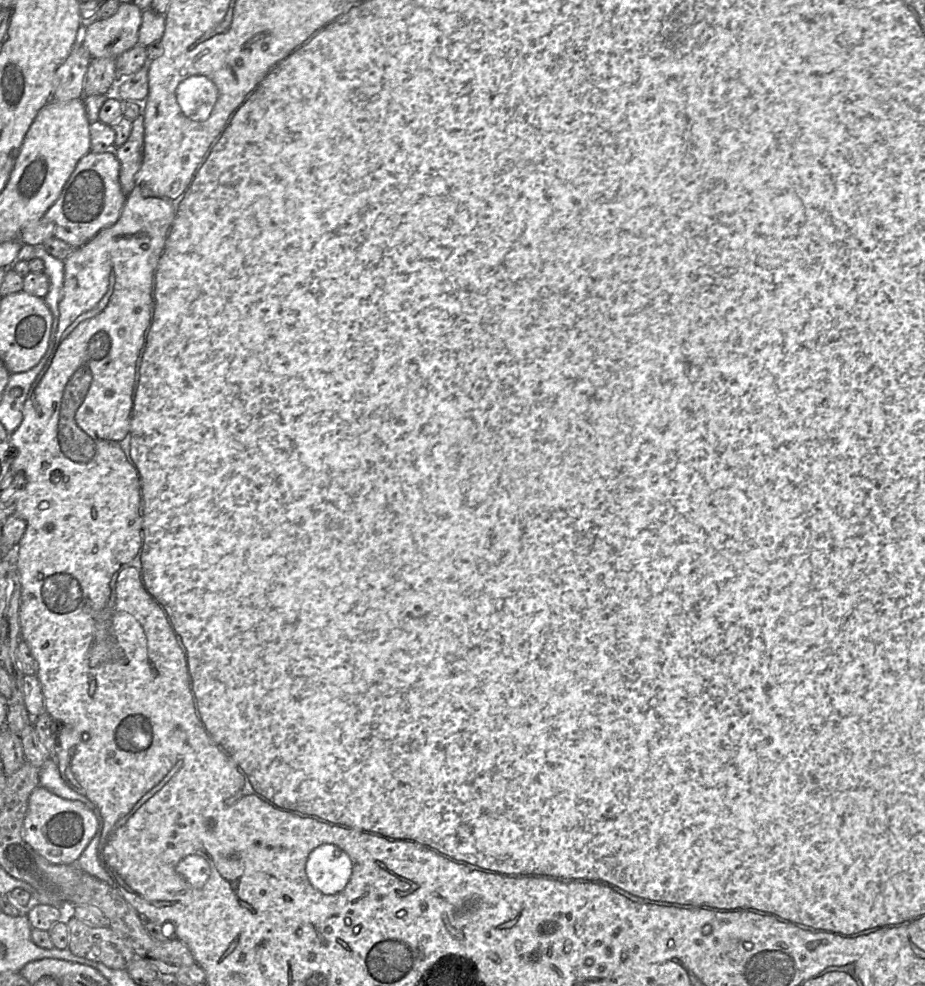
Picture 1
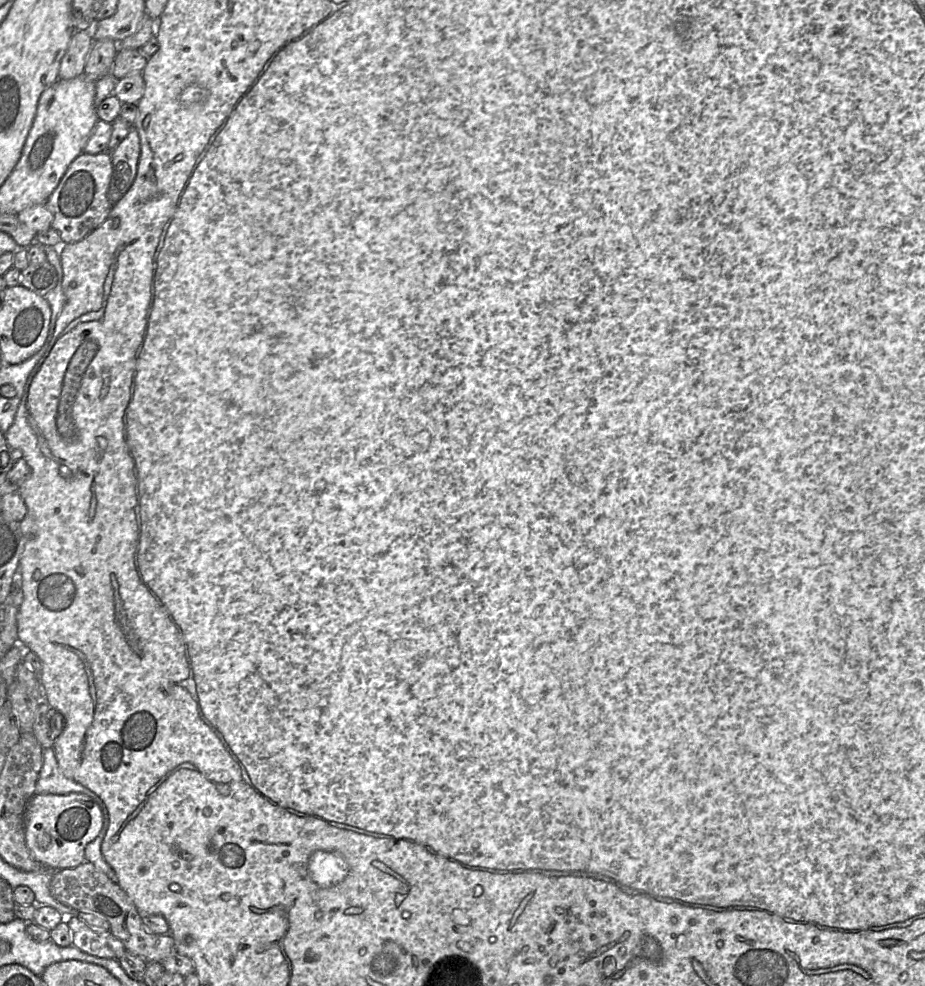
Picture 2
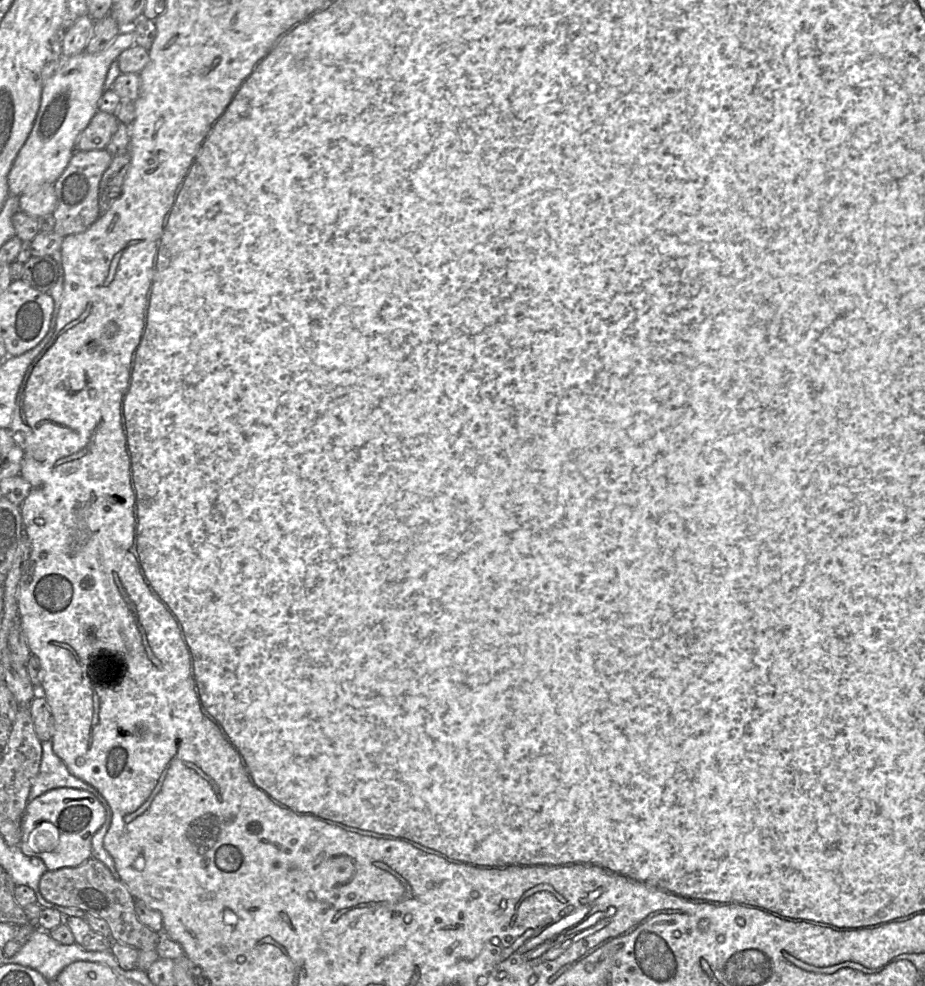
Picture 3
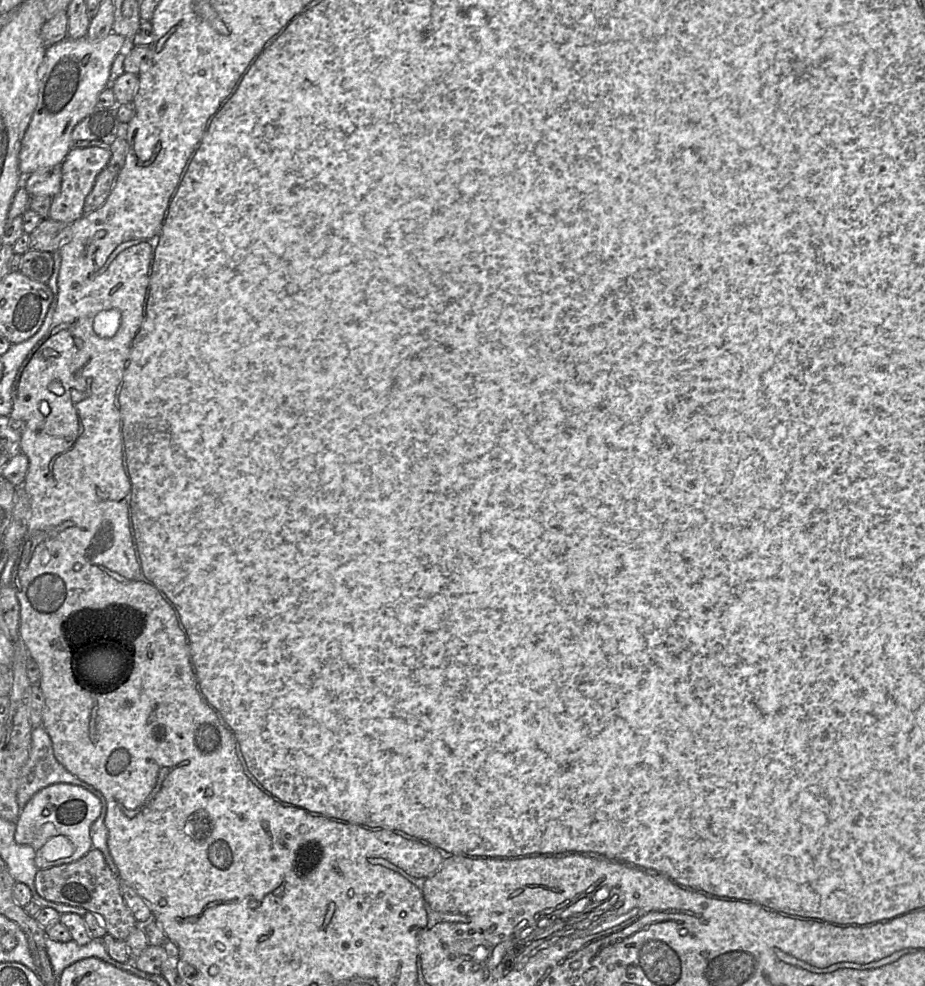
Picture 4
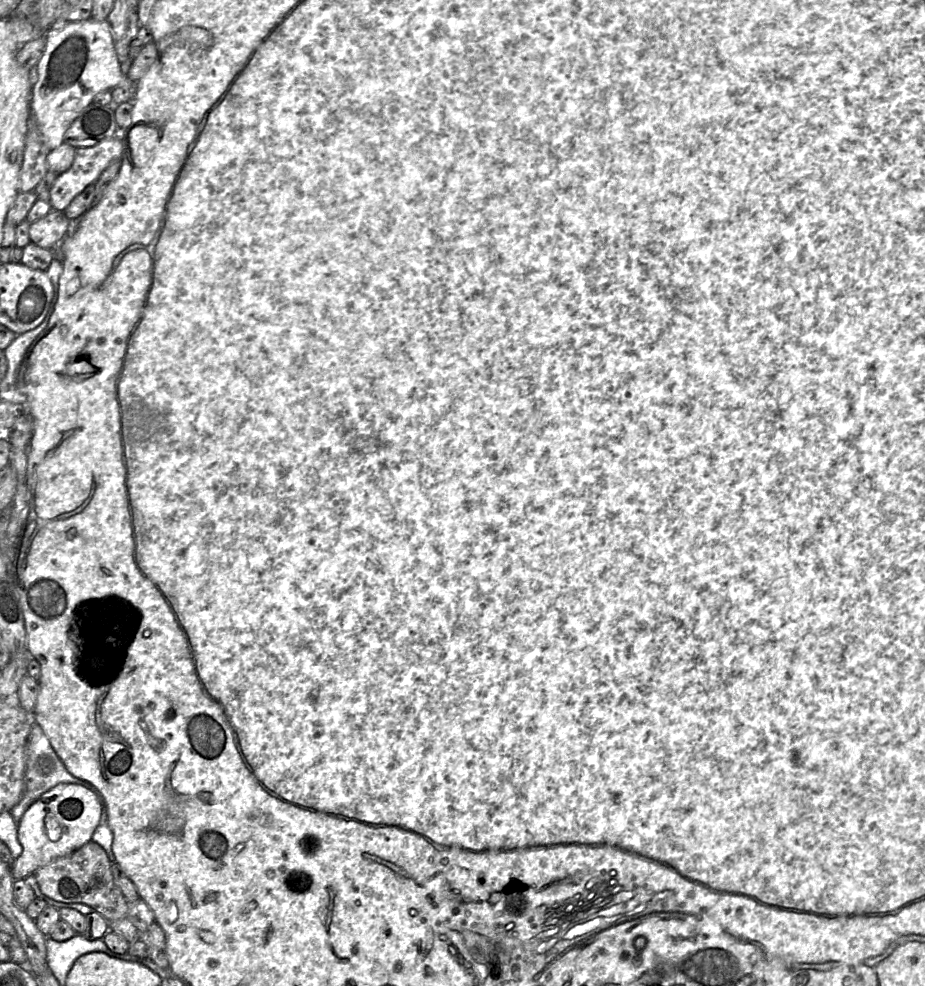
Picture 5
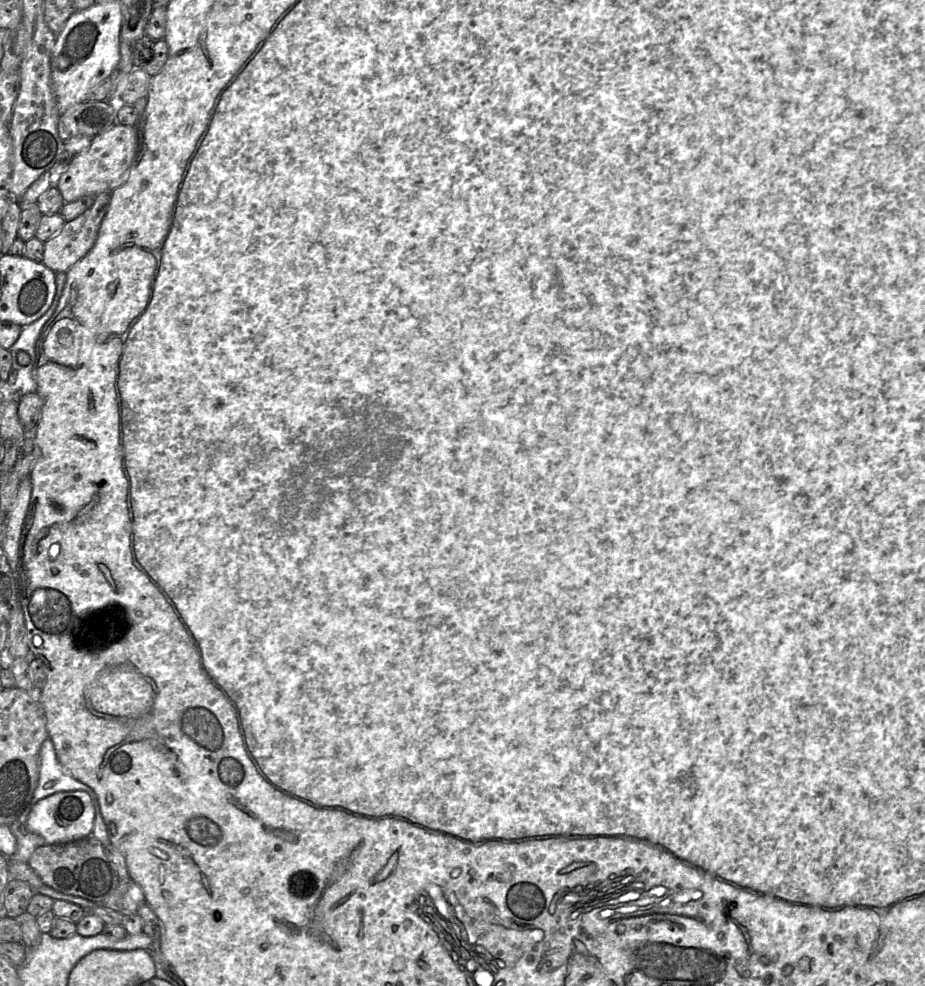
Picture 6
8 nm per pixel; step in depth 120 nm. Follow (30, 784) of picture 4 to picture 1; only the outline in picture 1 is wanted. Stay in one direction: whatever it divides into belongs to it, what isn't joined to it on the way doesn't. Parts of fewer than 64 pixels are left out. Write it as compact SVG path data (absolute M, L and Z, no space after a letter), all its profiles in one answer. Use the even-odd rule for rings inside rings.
M49 758L40 768L39 785L61 798L82 802L94 813L97 823L99 819L101 823L102 817L98 808L87 797L77 793L64 782L56 761L52 758Z

